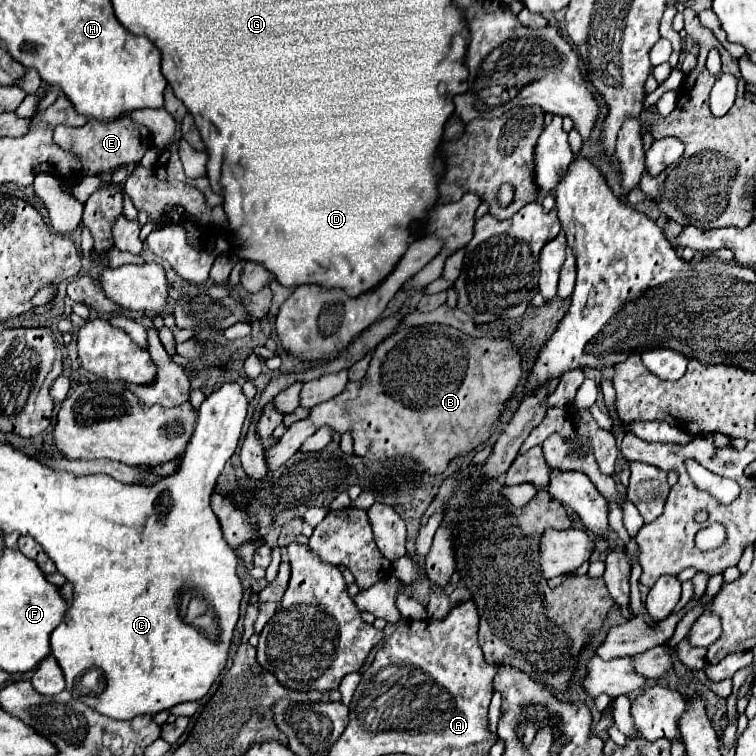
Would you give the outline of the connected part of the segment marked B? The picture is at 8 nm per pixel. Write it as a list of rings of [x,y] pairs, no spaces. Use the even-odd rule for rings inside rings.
[[[433,324],[417,326],[405,332],[395,332],[385,338],[373,352],[369,370],[363,380],[349,382],[341,394],[321,402],[309,410],[309,416],[297,420],[287,428],[281,440],[267,452],[267,464],[271,470],[279,468],[287,458],[291,458],[299,446],[315,434],[321,426],[331,426],[335,432],[353,432],[355,454],[363,458],[397,458],[409,456],[421,464],[431,474],[441,474],[447,462],[461,452],[477,448],[483,440],[491,436],[491,428],[501,414],[501,404],[511,398],[517,382],[521,378],[521,356],[509,340],[497,338],[471,338],[461,330],[451,326]]]

